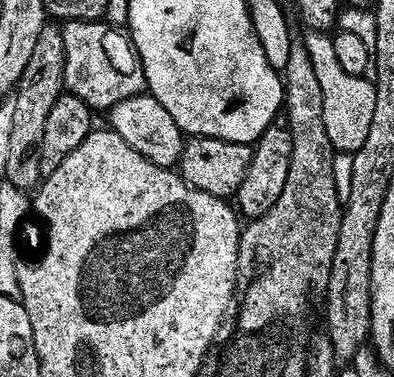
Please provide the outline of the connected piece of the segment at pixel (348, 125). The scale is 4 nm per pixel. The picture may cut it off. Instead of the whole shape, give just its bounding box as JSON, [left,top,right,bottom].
[307,33,378,153]

